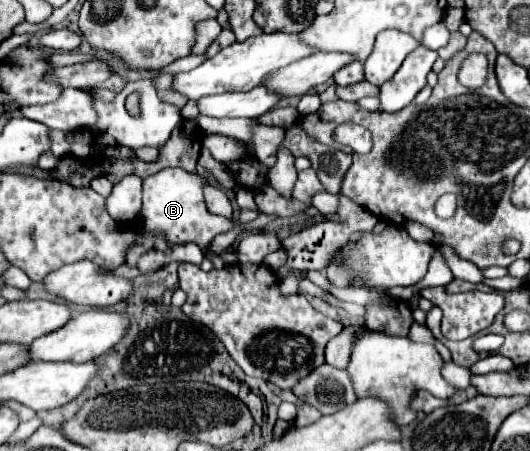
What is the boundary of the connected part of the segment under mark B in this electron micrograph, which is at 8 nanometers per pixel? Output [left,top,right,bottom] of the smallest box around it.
[139,168,232,248]

